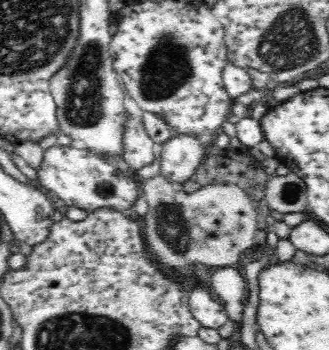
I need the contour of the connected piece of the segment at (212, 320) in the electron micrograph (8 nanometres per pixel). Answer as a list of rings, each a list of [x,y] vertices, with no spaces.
[[[196,285],[189,294],[189,309],[203,327],[218,330],[229,318],[224,307],[214,301],[212,296],[212,292],[206,286]]]

